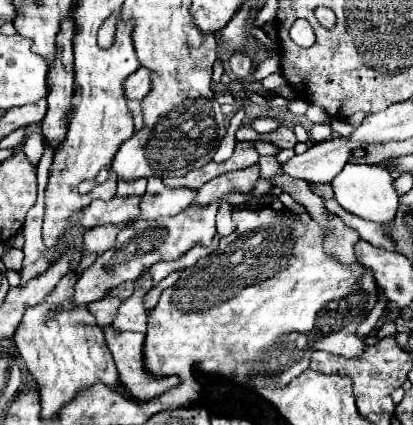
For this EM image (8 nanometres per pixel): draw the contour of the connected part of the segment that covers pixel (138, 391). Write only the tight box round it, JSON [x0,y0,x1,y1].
[104,326,178,398]

